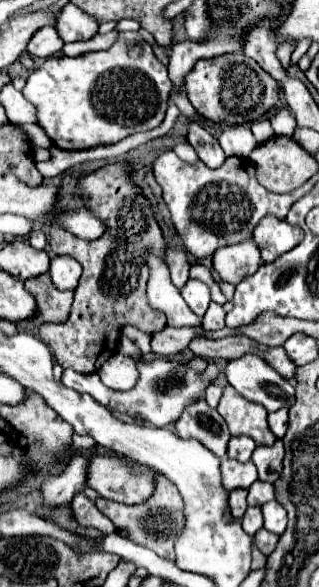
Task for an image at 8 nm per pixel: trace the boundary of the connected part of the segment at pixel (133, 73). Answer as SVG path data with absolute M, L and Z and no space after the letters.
M121 32L119 40L101 52L87 52L75 58L47 58L39 68L35 68L23 88L27 102L35 104L37 124L45 130L51 142L61 150L87 150L99 144L115 144L129 134L147 132L163 122L167 100L171 92L171 80L167 76L167 66L153 54L151 46L141 40L137 32Z

